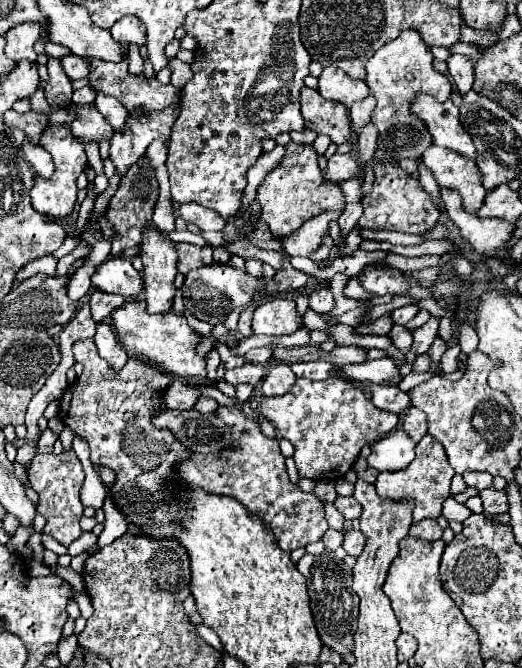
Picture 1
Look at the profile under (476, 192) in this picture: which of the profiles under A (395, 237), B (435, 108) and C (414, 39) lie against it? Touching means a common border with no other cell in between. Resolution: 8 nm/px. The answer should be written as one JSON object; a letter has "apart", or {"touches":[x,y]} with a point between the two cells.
{"A":"apart","B":{"touches":[453,150]},"C":{"touches":[425,150]}}

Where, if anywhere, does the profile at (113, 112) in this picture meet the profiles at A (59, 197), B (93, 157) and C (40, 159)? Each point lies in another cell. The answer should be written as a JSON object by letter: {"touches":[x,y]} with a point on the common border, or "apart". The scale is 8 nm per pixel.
{"A":"apart","B":"apart","C":"apart"}

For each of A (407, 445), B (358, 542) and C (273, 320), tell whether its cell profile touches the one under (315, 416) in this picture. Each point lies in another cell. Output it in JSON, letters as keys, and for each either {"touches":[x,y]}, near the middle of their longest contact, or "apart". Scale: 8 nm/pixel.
{"A":{"touches":[384,436]},"B":"apart","C":"apart"}

